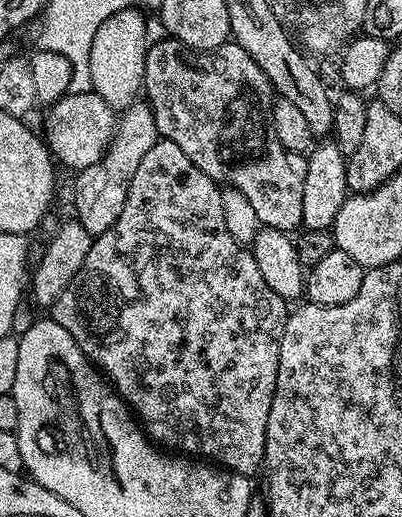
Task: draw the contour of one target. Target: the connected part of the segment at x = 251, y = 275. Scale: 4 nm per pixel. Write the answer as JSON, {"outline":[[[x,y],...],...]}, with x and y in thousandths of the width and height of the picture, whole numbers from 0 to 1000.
{"outline":[[[413,267],[393,271],[376,294],[356,302],[346,327],[336,331],[306,410],[296,410],[296,426],[286,426],[266,449],[234,458],[226,487],[216,487],[216,503],[206,503],[206,518],[187,526],[177,549],[167,549],[167,557],[157,557],[157,565],[147,565],[132,582],[127,613],[134,623],[157,627],[177,650],[187,650],[187,665],[206,673],[221,698],[269,733],[393,865],[517,890],[542,903],[582,909],[587,917],[629,921],[637,909],[642,915],[652,907],[659,890],[664,805],[674,797],[674,774],[694,720],[694,665],[704,658],[704,634],[724,600],[709,594],[716,592],[711,578],[664,557],[664,542],[654,542],[644,528],[644,511],[634,511],[627,482],[597,476],[585,456],[565,449],[550,369],[552,362],[542,354],[525,350],[512,337],[495,333],[495,325],[485,325],[485,317],[475,317],[475,309],[465,309],[465,294],[455,294],[445,279],[425,279],[425,271]]]}

